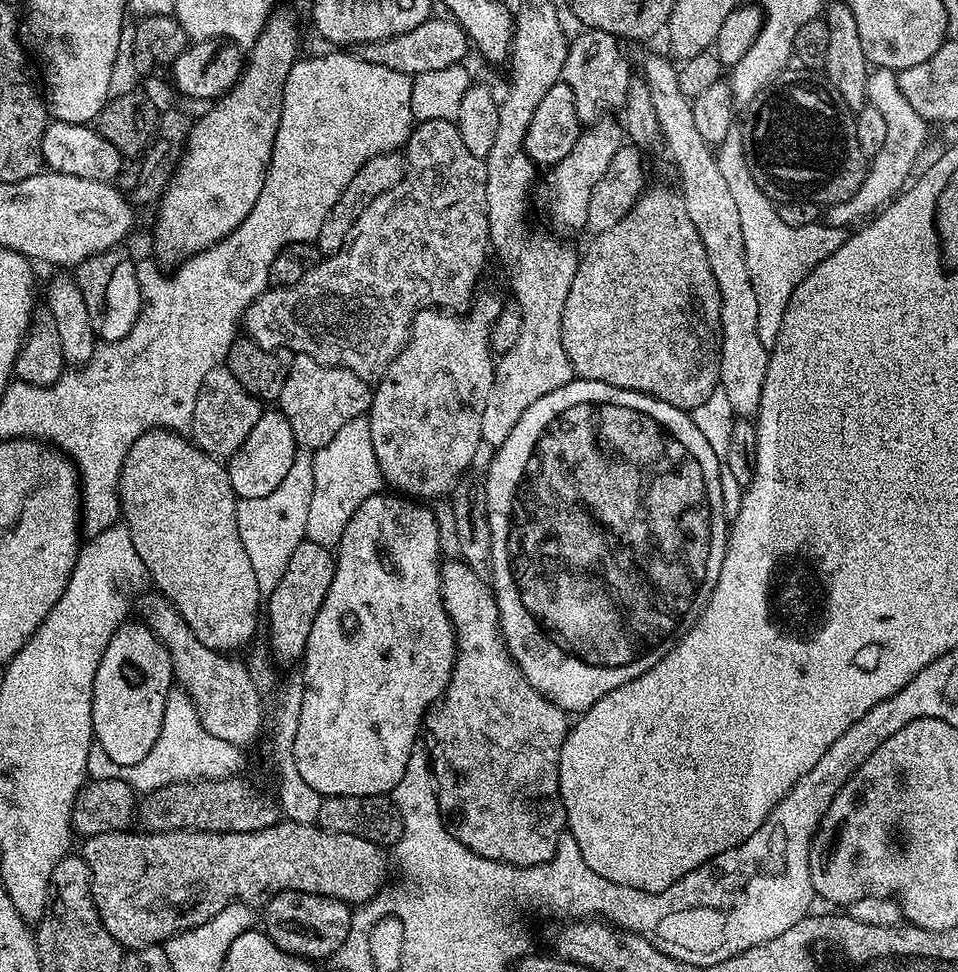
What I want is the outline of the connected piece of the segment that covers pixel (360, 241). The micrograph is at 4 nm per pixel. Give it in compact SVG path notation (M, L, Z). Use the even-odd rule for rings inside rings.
M422 120L413 127L412 137L409 138L406 145L406 167L402 182L398 182L398 186L394 186L394 190L390 190L386 194L374 198L374 202L364 205L362 214L358 218L358 222L354 222L348 235L348 241L342 246L342 250L338 250L332 256L323 257L320 263L315 268L311 268L298 282L281 288L272 286L265 290L245 310L242 328L243 331L248 331L245 332L247 339L253 340L258 346L269 350L289 348L289 353L303 354L323 364L329 364L335 368L345 368L358 374L364 380L372 382L384 375L385 370L392 364L393 358L403 350L408 333L412 331L412 319L415 318L416 313L421 312L424 308L460 310L473 299L478 288L476 283L479 282L480 275L484 272L484 263L488 260L488 252L490 256L484 160L470 154L466 143L462 142L457 125L453 121Z

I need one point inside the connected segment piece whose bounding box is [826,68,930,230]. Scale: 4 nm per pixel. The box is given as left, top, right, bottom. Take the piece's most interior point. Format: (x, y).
(906, 131)

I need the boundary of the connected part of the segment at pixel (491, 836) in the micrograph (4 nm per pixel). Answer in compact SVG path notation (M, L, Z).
M445 559L440 566L440 593L442 594L442 602L446 606L446 614L456 631L456 661L448 688L439 703L435 705L440 710L440 716L436 716L436 724L432 724L432 728L436 728L436 736L440 736L440 764L430 764L433 775L440 772L440 781L434 784L436 799L439 800L441 809L445 813L456 812L457 818L460 819L457 824L454 824L456 836L467 848L474 850L474 854L478 854L482 858L497 860L503 864L513 864L519 868L545 864L554 858L554 854L558 850L558 842L561 836L565 835L568 823L564 803L560 797L558 770L560 769L560 751L570 727L569 713L546 699L543 692L530 686L526 674L522 674L522 670L516 665L512 655L508 653L508 647L500 629L496 594L492 591L491 583L485 577L470 570L468 563L462 559Z

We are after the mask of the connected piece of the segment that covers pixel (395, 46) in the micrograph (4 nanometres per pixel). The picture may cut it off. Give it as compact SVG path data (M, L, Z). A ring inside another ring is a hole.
M436 14L422 21L414 30L406 30L397 36L385 40L375 40L355 45L354 52L366 62L374 62L374 66L387 66L390 70L398 70L402 74L415 78L430 70L443 70L446 67L459 65L470 52L470 41L464 27L454 19Z

